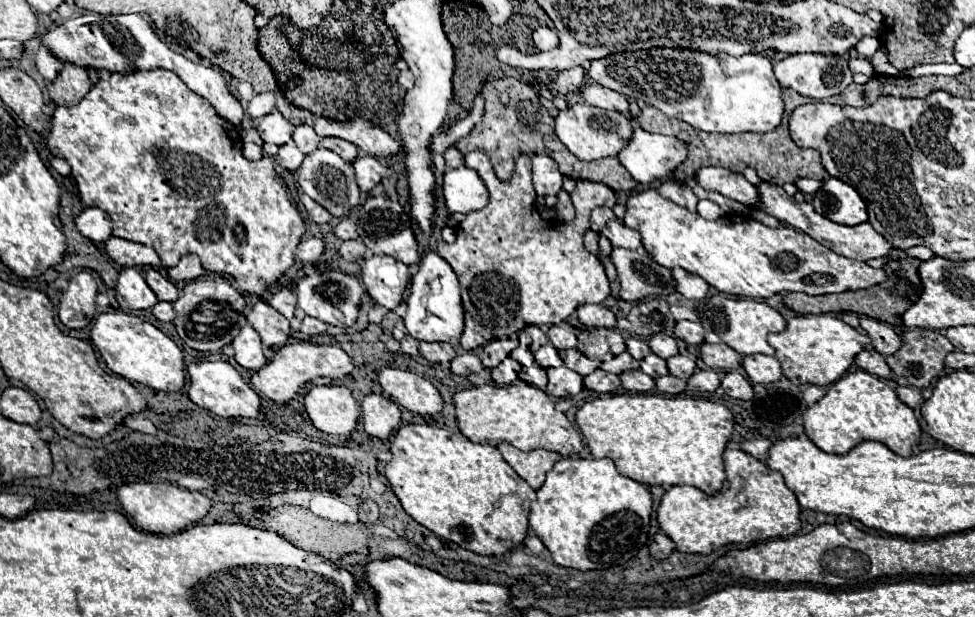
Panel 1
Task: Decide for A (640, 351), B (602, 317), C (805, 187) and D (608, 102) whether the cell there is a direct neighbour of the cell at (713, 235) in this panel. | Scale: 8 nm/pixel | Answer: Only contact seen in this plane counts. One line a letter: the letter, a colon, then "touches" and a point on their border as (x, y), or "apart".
A: apart
B: apart
C: apart
D: apart

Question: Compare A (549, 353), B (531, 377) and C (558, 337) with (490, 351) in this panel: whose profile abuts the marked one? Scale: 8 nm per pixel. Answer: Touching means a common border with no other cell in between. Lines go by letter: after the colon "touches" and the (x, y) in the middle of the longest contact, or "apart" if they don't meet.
A: apart
B: apart
C: apart

